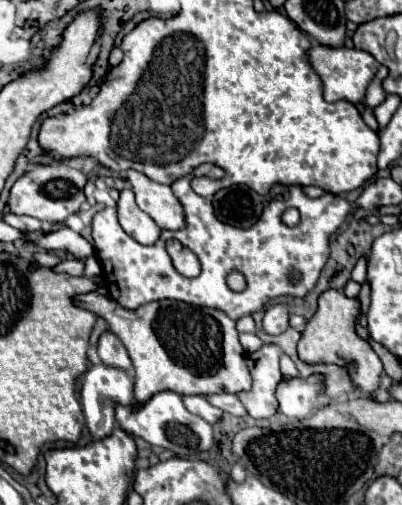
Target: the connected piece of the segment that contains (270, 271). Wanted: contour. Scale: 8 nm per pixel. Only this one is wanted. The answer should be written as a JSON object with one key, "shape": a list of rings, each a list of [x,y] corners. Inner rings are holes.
{"shape":[[[212,164],[198,166],[192,174],[176,180],[172,184],[172,190],[176,198],[184,206],[186,226],[182,230],[162,230],[160,238],[152,246],[144,246],[130,238],[120,222],[116,208],[104,208],[96,212],[92,218],[92,238],[94,238],[94,250],[106,272],[102,272],[106,288],[110,296],[123,308],[136,310],[138,306],[154,300],[180,300],[192,306],[206,306],[206,308],[218,308],[224,310],[232,320],[238,320],[240,316],[252,314],[268,304],[270,298],[276,296],[306,296],[308,290],[316,284],[322,266],[328,260],[330,254],[330,236],[338,230],[338,226],[344,222],[346,214],[350,212],[350,202],[334,196],[324,194],[322,198],[308,198],[304,196],[300,186],[290,188],[290,198],[284,202],[270,202],[258,222],[250,228],[236,228],[220,222],[214,214],[212,200],[206,200],[198,196],[190,188],[190,180],[194,176],[202,176],[202,168],[218,168]],[[288,208],[300,210],[300,224],[286,226],[282,222],[282,214]],[[306,234],[304,240],[298,240],[296,236]],[[176,238],[186,248],[190,248],[200,264],[202,272],[198,278],[188,280],[182,278],[176,268],[172,266],[170,256],[166,254],[166,240]],[[230,272],[240,272],[246,278],[246,288],[242,292],[234,292],[226,284],[226,276]],[[294,274],[300,274],[300,282],[290,282]]]}

